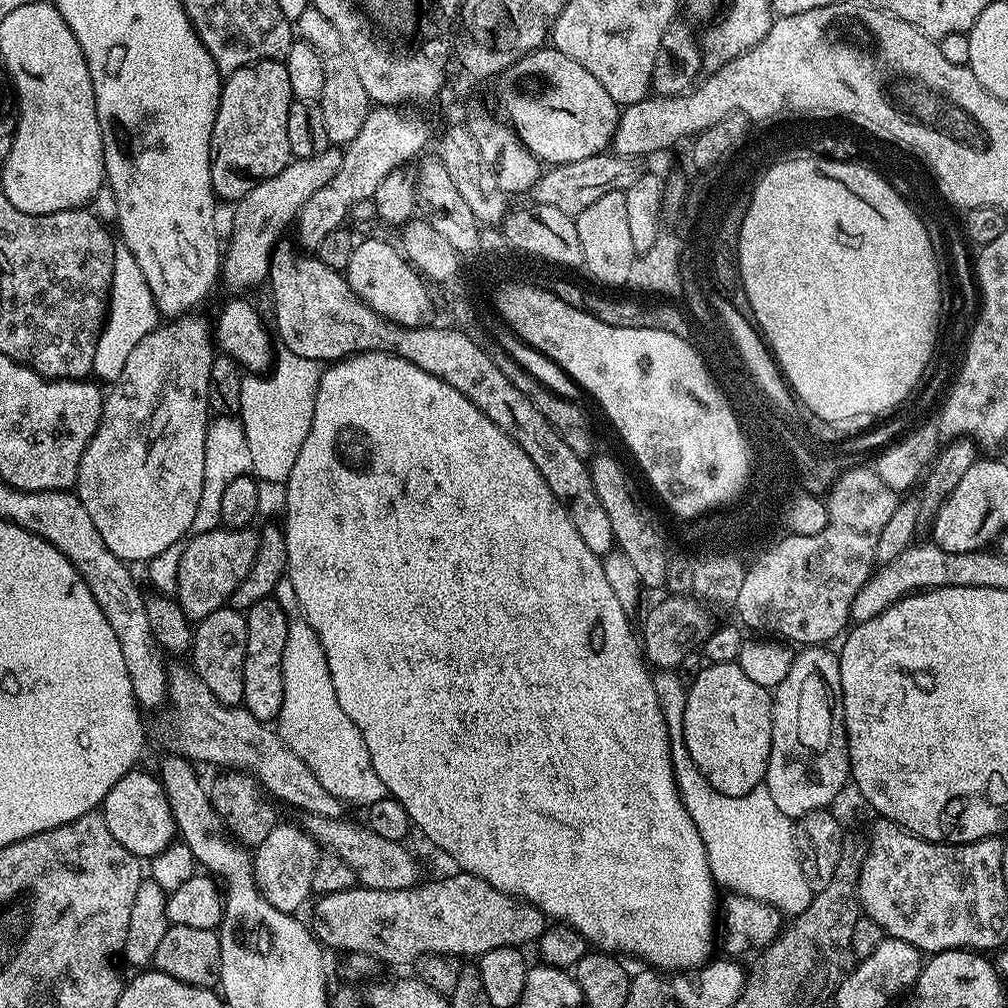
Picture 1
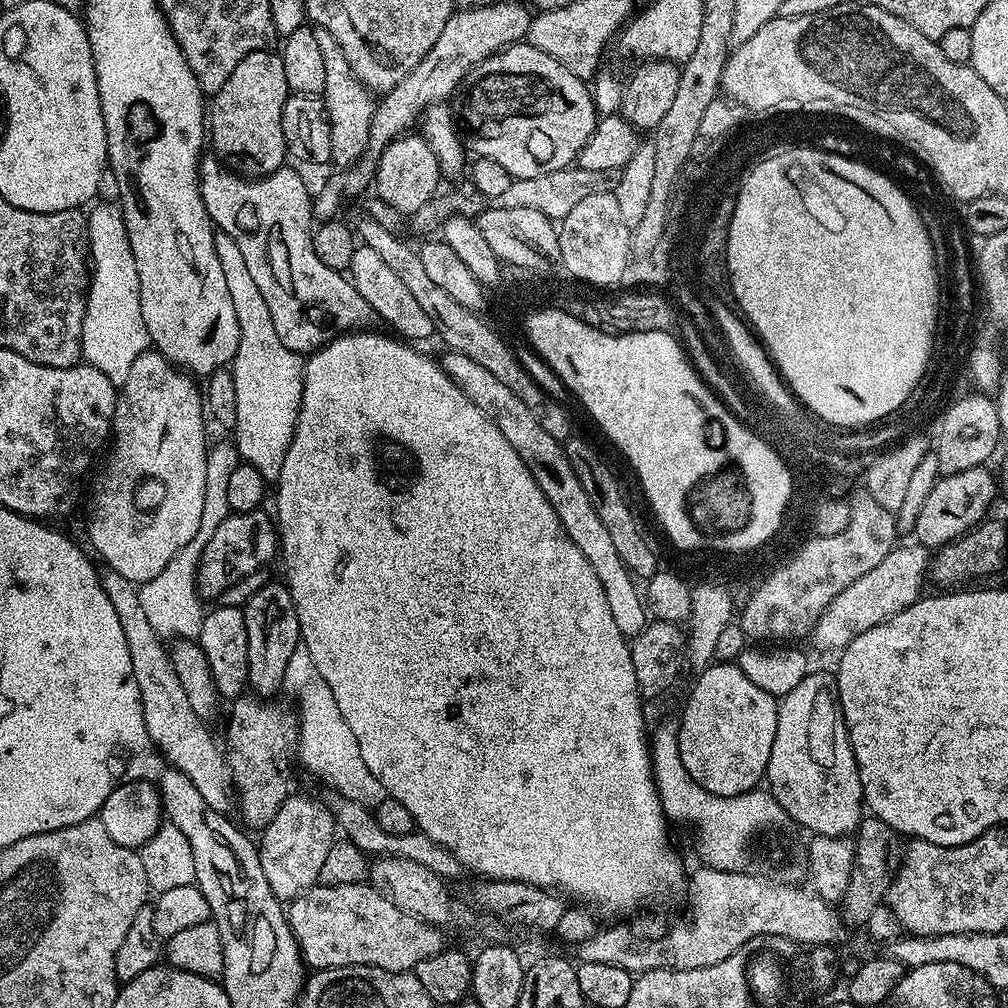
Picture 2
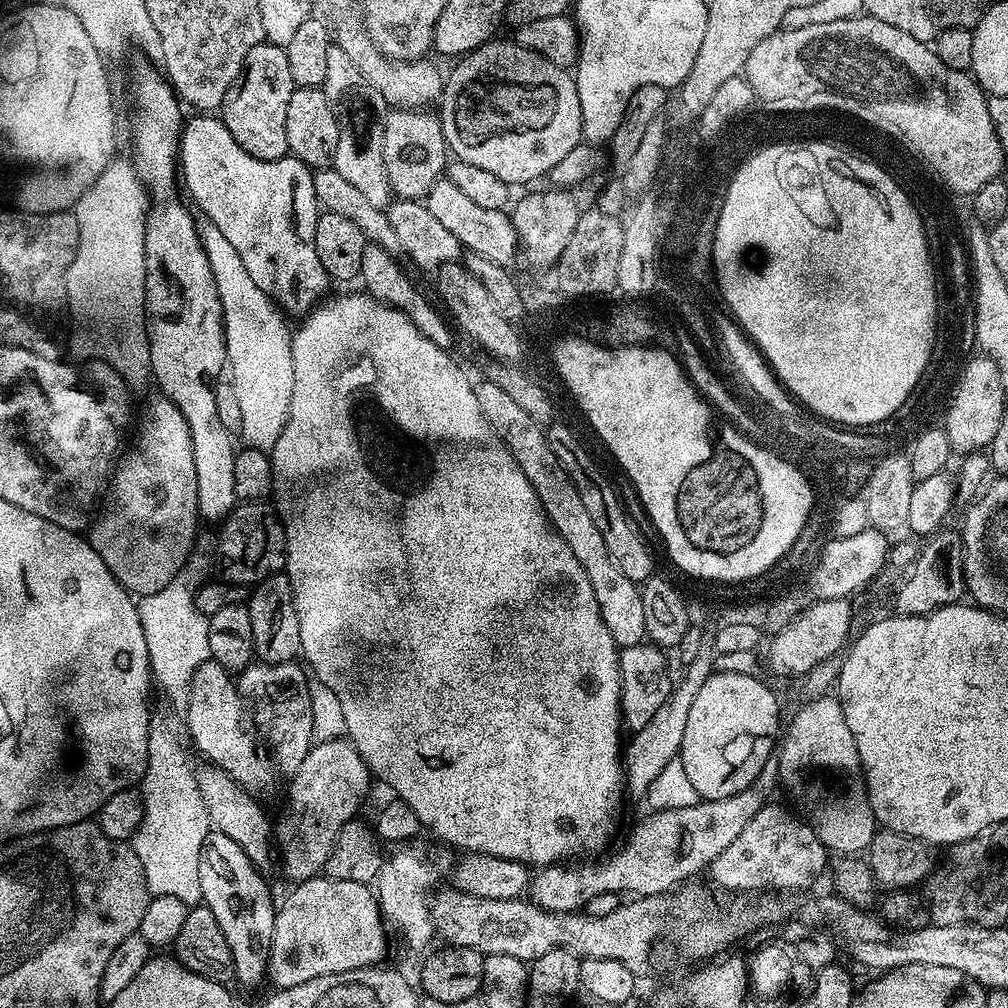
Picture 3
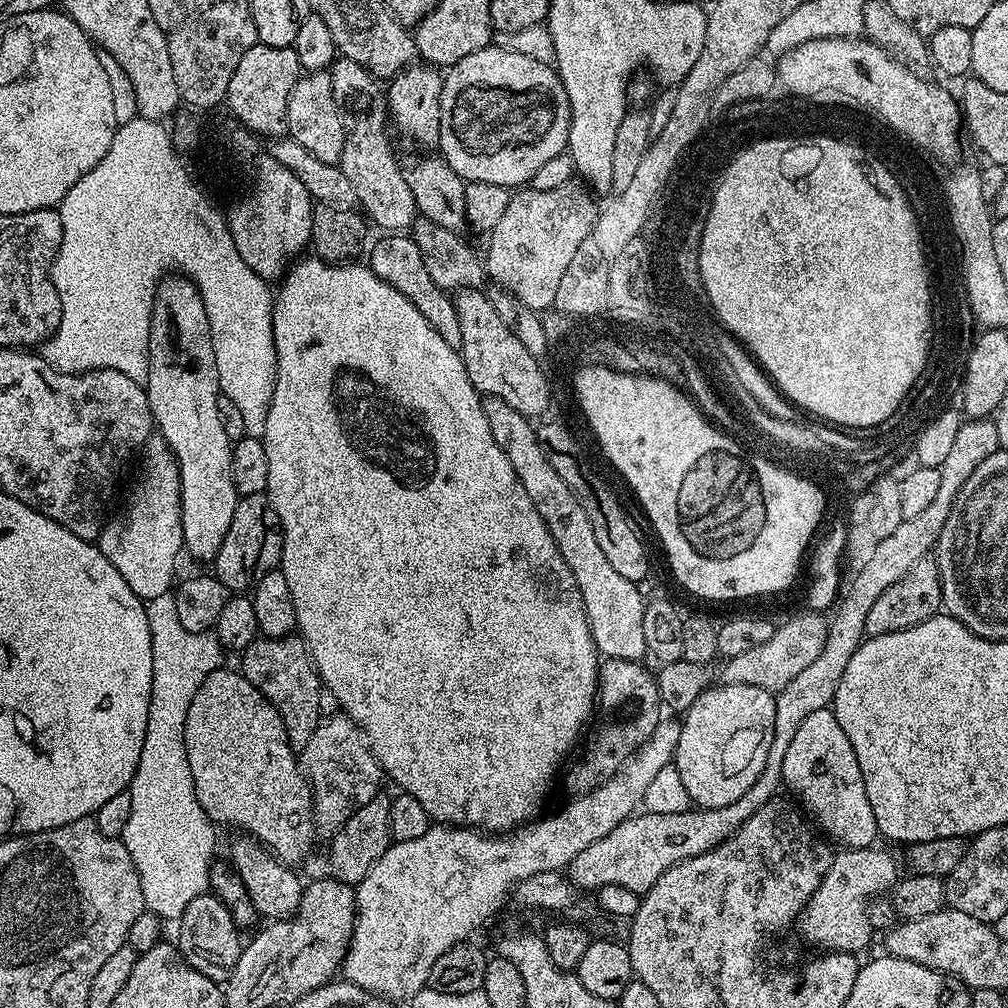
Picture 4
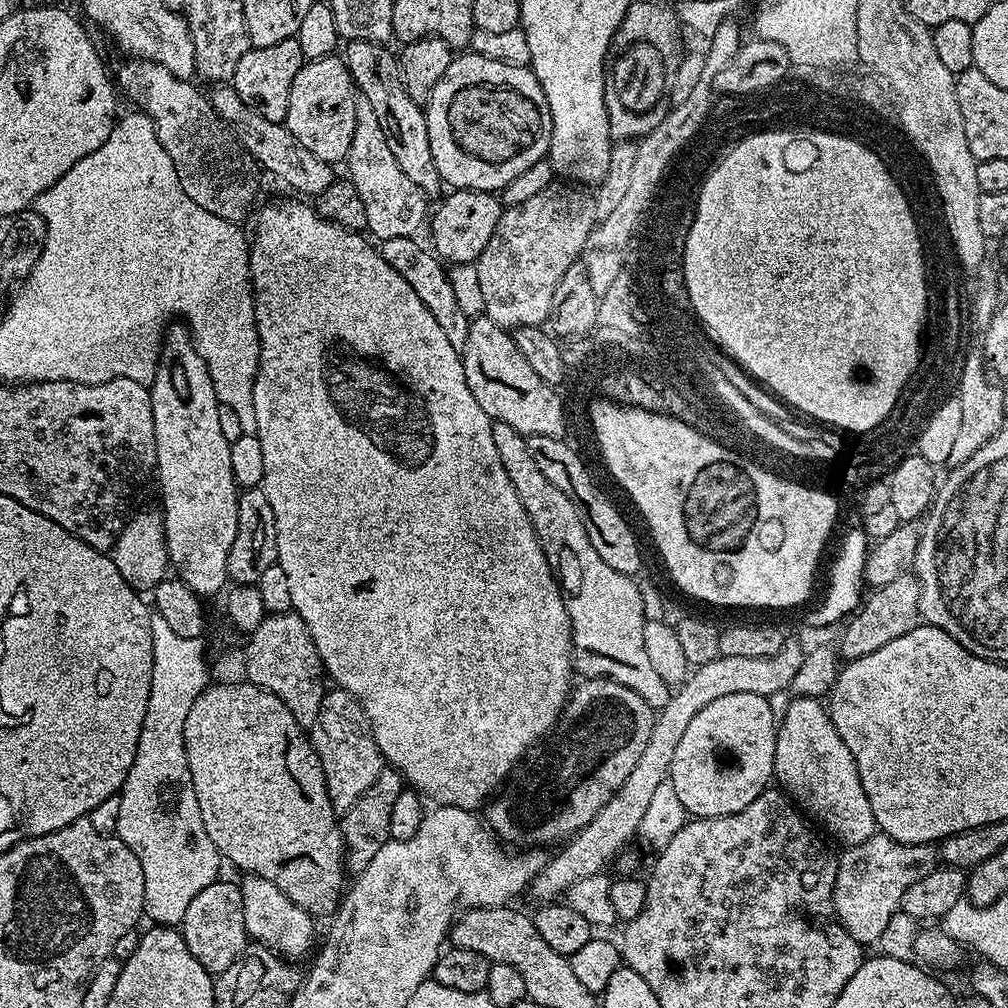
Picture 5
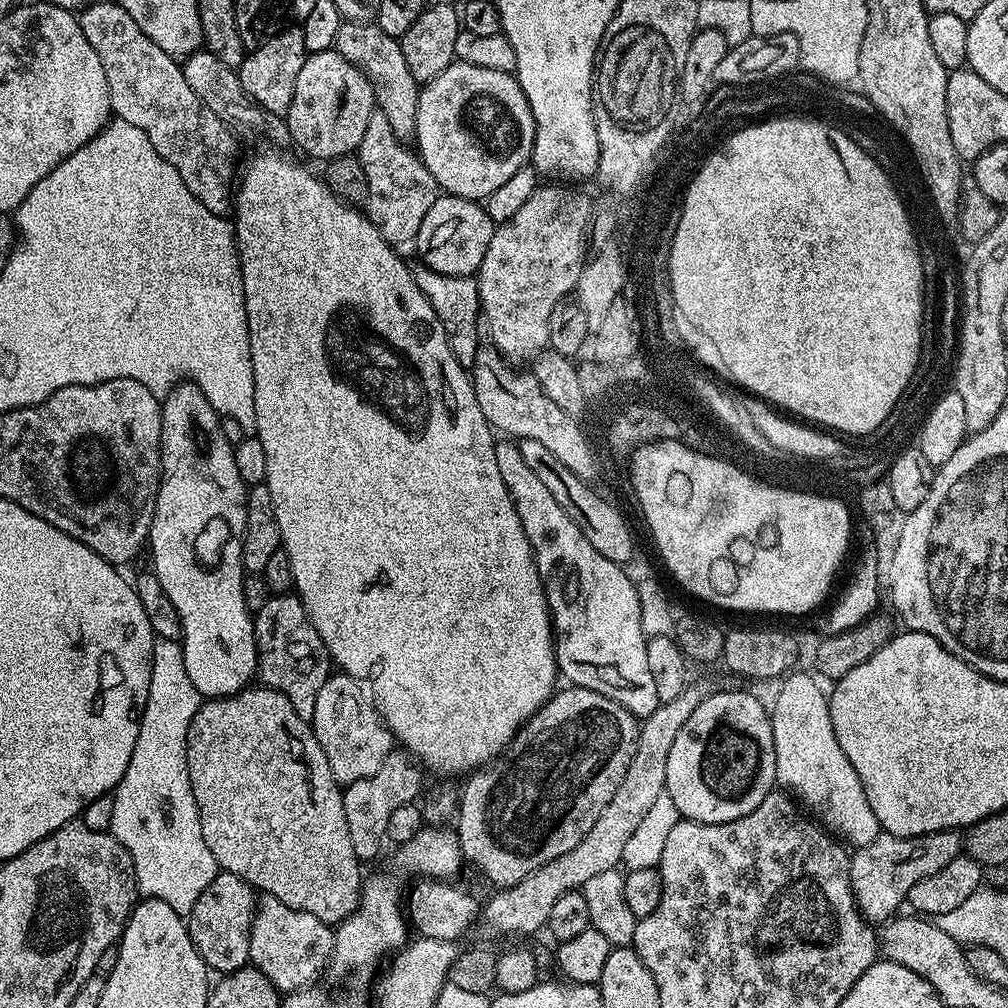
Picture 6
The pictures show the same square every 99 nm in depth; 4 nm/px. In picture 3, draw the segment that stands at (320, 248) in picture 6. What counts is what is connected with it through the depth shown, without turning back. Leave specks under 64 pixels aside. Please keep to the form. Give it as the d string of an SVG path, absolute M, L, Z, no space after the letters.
M360 291L360 292L352 292L352 293L350 293L350 294L349 294L349 296L336 296L336 297L334 297L334 298L333 298L333 300L332 300L332 301L330 301L330 300L331 300L331 299L329 299L329 300L328 300L328 301L327 301L327 302L324 302L324 303L321 303L321 304L320 304L320 305L319 305L319 306L317 306L317 307L315 307L315 308L313 308L313 309L312 309L312 311L311 311L311 312L309 312L309 313L307 313L307 315L305 315L305 316L304 316L304 317L303 317L303 320L302 320L302 323L304 323L304 325L302 325L302 326L301 326L301 328L300 328L300 329L298 329L298 330L297 330L297 329L295 329L295 331L293 331L293 332L292 332L292 361L293 361L293 362L294 362L294 394L290 394L290 414L289 414L289 415L288 415L288 417L287 417L287 418L286 418L286 426L282 426L282 434L278 434L278 442L274 442L274 446L273 446L273 447L272 447L272 450L271 450L271 453L270 453L270 455L271 455L271 458L272 458L272 491L273 491L273 493L274 493L274 507L275 507L275 509L276 509L276 511L277 511L277 513L278 513L278 515L279 515L279 517L280 517L280 523L281 523L281 524L283 524L283 526L284 526L284 537L285 537L285 538L286 538L286 558L285 558L285 559L284 559L284 563L285 563L285 565L286 565L286 574L287 574L287 575L288 575L288 577L289 577L289 578L290 578L290 586L291 586L291 587L292 587L292 593L293 593L293 594L294 594L294 606L295 606L295 607L296 607L296 609L297 609L297 610L298 610L298 630L299 630L299 631L300 631L300 651L301 651L301 653L302 653L302 656L303 656L303 659L305 659L305 658L306 658L306 659L308 659L308 664L309 664L309 665L308 665L308 664L307 664L307 667L308 667L308 668L309 668L309 669L310 669L310 672L311 672L311 675L312 675L312 676L313 676L313 677L315 677L315 679L317 679L317 680L320 680L320 681L321 681L321 682L322 682L322 683L324 683L324 684L325 684L325 685L326 685L326 686L330 686L330 690L334 690L334 695L336 695L336 696L337 696L337 697L338 697L338 702L339 702L339 703L340 703L340 704L341 704L341 706L342 706L342 718L346 718L346 726L345 726L345 727L344 727L344 730L345 730L345 733L346 733L346 736L347 736L347 739L349 739L349 740L351 740L351 741L352 741L352 745L353 745L353 746L355 746L355 747L356 747L356 749L357 749L357 750L358 750L358 754L359 754L359 755L360 755L360 757L361 757L361 758L362 758L362 762L366 762L366 766L367 766L367 767L368 767L368 771L369 771L369 773L371 773L371 775L372 775L372 776L373 776L373 777L375 777L375 779L376 779L376 776L377 776L377 778L378 778L378 779L380 779L380 780L381 780L381 782L382 782L382 783L384 783L384 784L389 784L389 786L390 786L390 787L392 787L392 788L393 788L393 790L394 790L394 791L396 791L396 792L393 792L393 793L395 793L395 795L396 795L396 796L397 796L397 797L399 797L399 799L401 799L401 800L404 800L404 801L405 801L405 802L406 802L406 806L410 806L410 810L414 810L414 814L418 814L418 818L419 818L419 819L420 819L420 827L421 827L421 829L424 829L424 830L427 830L427 831L428 831L428 828L429 828L429 830L430 830L430 831L432 831L432 832L433 832L433 834L434 834L434 835L436 835L436 836L437 836L437 838L438 838L438 839L440 839L440 840L445 840L445 842L446 842L446 843L448 843L448 844L453 844L453 846L454 846L454 847L456 847L456 848L464 848L464 849L460 849L460 850L463 850L463 851L464 851L464 852L465 852L465 853L470 853L470 852L478 852L478 853L481 853L481 854L483 854L483 855L485 855L485 856L493 856L493 857L494 857L494 858L506 858L506 859L507 859L507 860L519 860L519 861L520 861L520 863L522 863L522 864L526 864L526 865L529 865L529 866L556 866L556 865L559 865L559 864L560 864L560 863L561 863L561 862L564 862L564 859L566 859L566 858L567 858L567 856L580 856L580 857L576 857L576 858L584 858L584 857L587 857L587 856L588 856L588 855L589 855L589 854L600 854L600 853L603 853L603 852L604 852L604 851L605 851L605 849L607 849L607 848L608 848L608 847L609 847L609 844L608 844L608 835L610 835L610 834L611 834L611 832L612 832L612 831L614 831L614 830L615 830L615 828L616 828L616 815L618 815L618 814L619 814L619 812L620 812L620 803L622 803L622 802L623 802L623 800L626 800L626 781L625 781L625 779L624 779L624 766L623 766L623 763L622 763L622 740L621 740L621 744L620 744L620 732L621 732L621 733L622 733L622 717L621 717L621 715L620 715L620 648L619 648L619 647L618 647L618 645L616 645L616 643L615 643L615 642L614 642L614 638L613 638L613 637L612 637L612 635L611 635L611 634L610 634L610 630L606 630L606 622L602 622L602 610L598 610L598 598L594 598L594 586L590 586L590 578L586 578L586 570L582 570L582 562L578 562L578 558L574 558L574 550L570 550L570 546L566 546L566 542L565 542L565 541L564 541L564 539L563 539L563 538L562 538L562 534L558 534L558 530L554 530L554 526L553 526L553 525L552 525L552 523L551 523L551 522L550 522L550 518L549 518L549 517L548 517L548 515L547 515L547 514L546 514L546 510L542 510L542 502L538 502L538 494L537 494L537 493L536 493L536 491L535 491L535 490L534 490L534 486L530 486L530 482L529 482L529 481L528 481L528 479L527 479L527 478L526 478L526 474L522 474L522 470L521 470L521 469L520 469L520 467L519 467L519 466L518 466L518 462L514 462L514 458L513 458L513 457L512 457L512 455L511 455L511 454L510 454L510 450L509 450L509 449L508 449L508 448L507 448L507 447L506 447L506 446L505 446L505 444L503 444L503 442L502 442L502 441L501 441L501 440L500 440L500 439L499 439L499 438L497 438L497 436L496 436L496 431L495 431L495 430L493 430L493 429L492 429L492 427L491 427L491 426L490 426L490 422L486 422L486 418L485 418L485 417L484 417L484 415L483 415L483 414L482 414L482 410L478 410L478 398L477 398L477 397L476 397L476 389L475 389L475 387L474 387L474 384L473 384L473 381L471 381L471 382L470 382L470 381L468 381L468 376L467 376L467 374L466 374L466 373L464 373L464 372L463 372L463 370L462 370L462 369L460 369L460 368L459 368L459 366L458 366L458 365L456 365L456 360L455 360L455 358L454 358L454 357L452 357L452 356L451 356L451 355L452 355L452 354L453 354L453 353L452 353L452 352L451 352L451 351L449 351L449 349L447 349L447 348L439 348L439 347L438 347L438 346L434 346L434 342L430 342L430 338L426 338L426 337L425 337L425 336L424 336L424 335L423 335L423 334L422 334L422 330L418 330L418 326L414 326L414 322L410 322L410 318L409 318L409 317L408 317L408 316L407 316L407 314L405 314L405 313L404 313L404 312L399 312L399 310L398 310L398 309L396 309L396 308L392 308L392 307L390 307L390 305L388 305L388 304L383 304L383 302L382 302L382 301L380 301L380 300L375 300L375 298L374 298L374 297L372 297L372 296L370 296L370 295L367 295L367 294L365 294L365 293L364 293L364 292L363 292L363 291Z

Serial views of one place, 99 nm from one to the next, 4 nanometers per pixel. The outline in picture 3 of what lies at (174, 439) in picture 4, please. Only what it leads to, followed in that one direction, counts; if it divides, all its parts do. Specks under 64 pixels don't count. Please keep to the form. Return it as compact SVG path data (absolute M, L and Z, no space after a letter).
M146 70L132 76L132 100L136 103L136 113L132 116L132 140L136 145L130 155L131 167L136 169L136 179L143 184L147 195L160 205L149 207L144 225L144 318L148 329L148 362L150 376L161 388L163 399L170 401L186 418L193 446L194 474L197 482L197 513L208 520L220 522L236 507L238 501L234 490L234 458L237 449L232 448L233 433L218 422L214 410L214 381L219 372L226 368L228 355L224 341L224 315L222 302L218 298L216 276L206 258L206 250L200 241L198 220L191 211L187 212L176 200L171 200L178 192L178 153L180 151L181 101L172 85L159 71Z

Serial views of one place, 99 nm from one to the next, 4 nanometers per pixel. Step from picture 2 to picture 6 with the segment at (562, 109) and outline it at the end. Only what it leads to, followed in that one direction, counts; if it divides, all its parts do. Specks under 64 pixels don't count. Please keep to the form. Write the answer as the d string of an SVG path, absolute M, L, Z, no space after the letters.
M453 62L446 70L442 70L442 74L438 74L438 78L427 81L421 87L420 97L418 98L418 118L416 119L414 144L418 149L420 159L424 161L426 170L430 170L430 174L434 174L437 185L449 196L461 196L467 200L477 202L487 200L490 194L494 194L494 190L498 190L498 186L502 186L502 182L510 179L510 174L514 174L514 170L525 167L531 161L535 133L534 114L530 110L530 102L526 102L526 94L513 73L503 72L502 70L486 70L482 66L470 66L469 64Z

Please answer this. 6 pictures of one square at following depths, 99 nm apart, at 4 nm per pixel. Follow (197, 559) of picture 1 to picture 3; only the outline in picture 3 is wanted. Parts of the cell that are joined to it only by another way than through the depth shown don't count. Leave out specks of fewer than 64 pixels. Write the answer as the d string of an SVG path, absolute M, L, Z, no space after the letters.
M240 502L219 525L220 537L214 540L214 568L226 584L255 586L276 572L284 572L286 538L284 526L273 505L268 502Z

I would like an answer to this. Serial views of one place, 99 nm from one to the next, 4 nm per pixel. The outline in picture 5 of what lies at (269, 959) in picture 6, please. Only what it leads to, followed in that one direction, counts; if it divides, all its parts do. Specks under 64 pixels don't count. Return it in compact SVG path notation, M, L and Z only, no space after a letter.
M245 875L243 879L239 881L239 885L242 890L242 914L246 918L249 937L292 962L296 962L299 956L306 955L308 951L311 953L312 939L316 936L316 928L312 925L315 924L314 917L302 910L302 906L290 902L290 898L286 898L286 894L282 894L282 890L274 886L274 882L249 875Z

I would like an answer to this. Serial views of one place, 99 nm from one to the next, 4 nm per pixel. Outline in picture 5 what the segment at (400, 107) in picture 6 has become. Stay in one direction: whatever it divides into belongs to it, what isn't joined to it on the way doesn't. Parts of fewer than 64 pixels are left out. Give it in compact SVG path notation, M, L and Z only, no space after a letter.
M349 40L343 48L342 59L356 83L356 91L363 100L370 102L378 117L378 126L382 126L382 134L386 134L386 146L390 146L398 166L425 196L439 197L442 181L434 166L434 153L430 151L430 130L426 126L424 108L421 101L410 98L406 90L397 53L383 44L361 40Z

